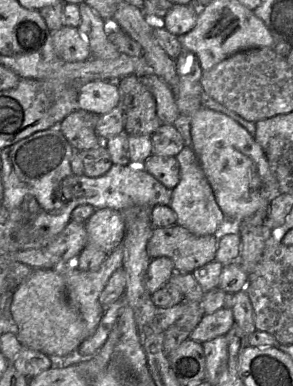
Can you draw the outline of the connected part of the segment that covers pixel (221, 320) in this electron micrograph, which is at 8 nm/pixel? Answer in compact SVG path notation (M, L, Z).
M224 306L212 314L203 314L189 338L203 344L219 336L226 336L233 325L232 308Z

